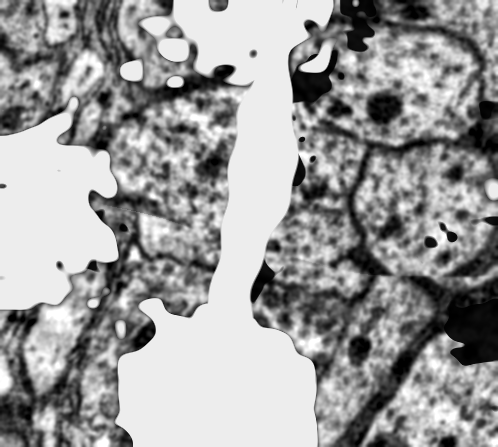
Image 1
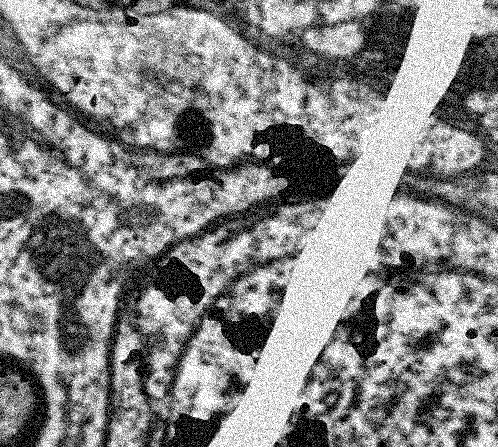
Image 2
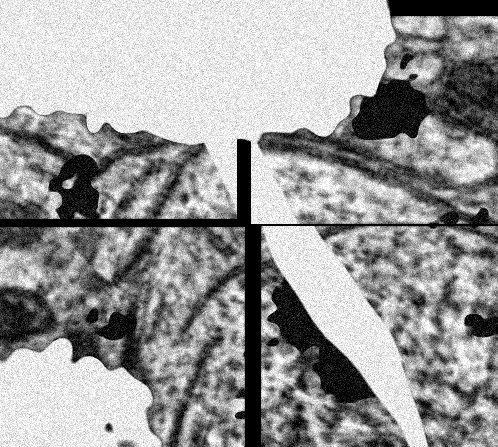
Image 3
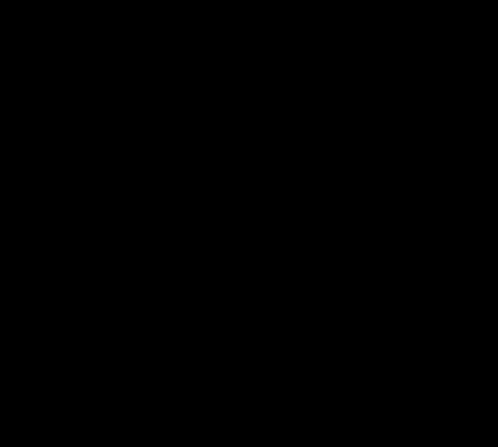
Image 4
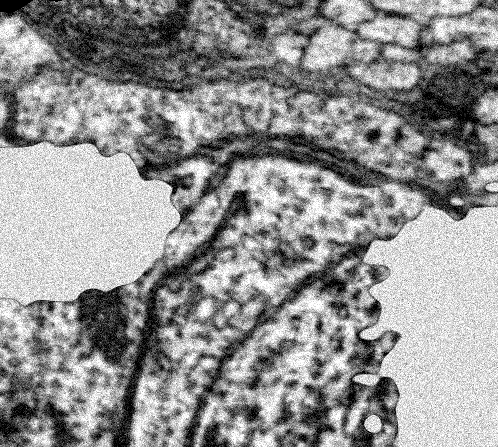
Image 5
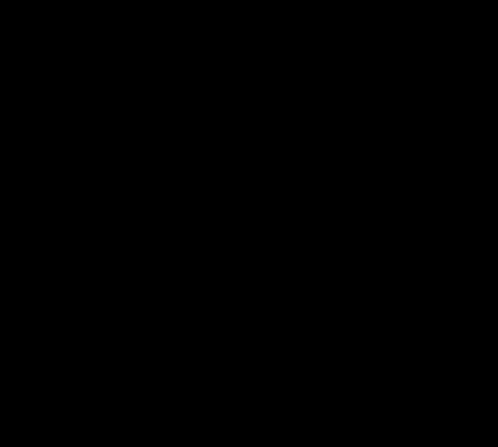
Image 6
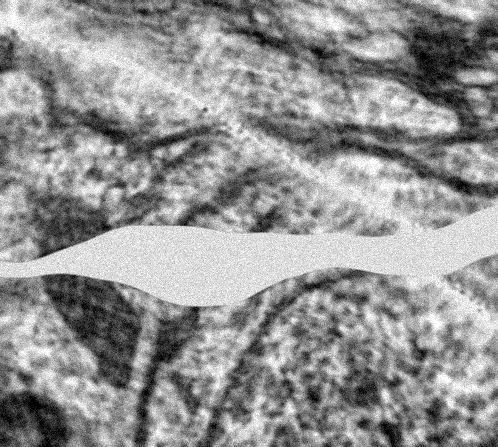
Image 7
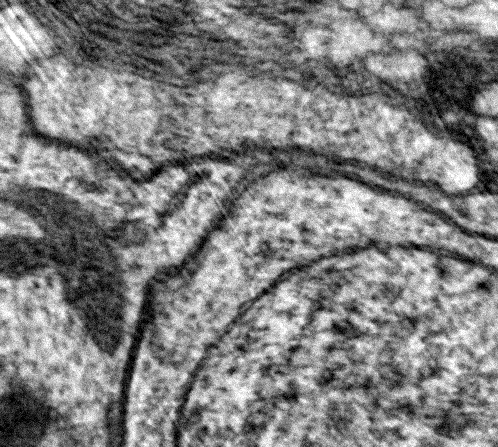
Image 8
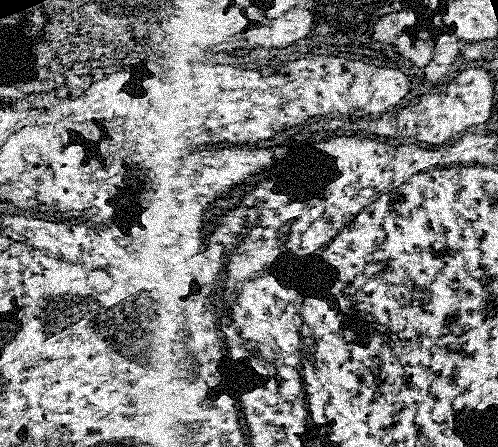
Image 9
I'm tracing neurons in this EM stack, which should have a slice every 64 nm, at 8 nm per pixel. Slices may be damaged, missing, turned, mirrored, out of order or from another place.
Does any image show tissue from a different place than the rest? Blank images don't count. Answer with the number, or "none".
1

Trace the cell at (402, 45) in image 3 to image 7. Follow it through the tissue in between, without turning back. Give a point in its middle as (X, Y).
(312, 23)

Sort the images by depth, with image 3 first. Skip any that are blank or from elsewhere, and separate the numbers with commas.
3, 5, 8, 7, 9, 2

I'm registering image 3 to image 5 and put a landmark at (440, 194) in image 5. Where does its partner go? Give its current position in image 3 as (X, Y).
(425, 187)

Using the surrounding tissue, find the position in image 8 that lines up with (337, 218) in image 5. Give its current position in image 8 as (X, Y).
(317, 224)

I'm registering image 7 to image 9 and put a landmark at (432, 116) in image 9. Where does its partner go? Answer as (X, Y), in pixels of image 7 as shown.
(472, 158)

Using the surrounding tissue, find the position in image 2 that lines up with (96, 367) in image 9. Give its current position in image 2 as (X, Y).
(6, 268)

